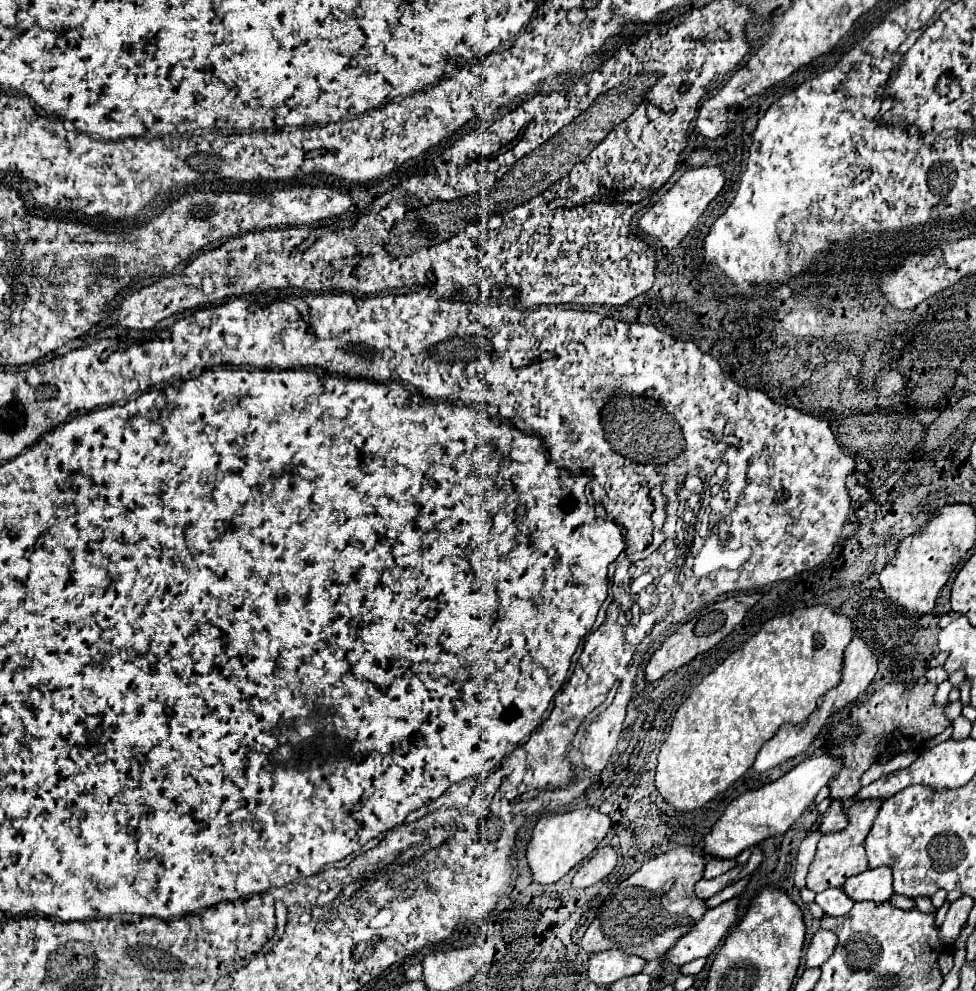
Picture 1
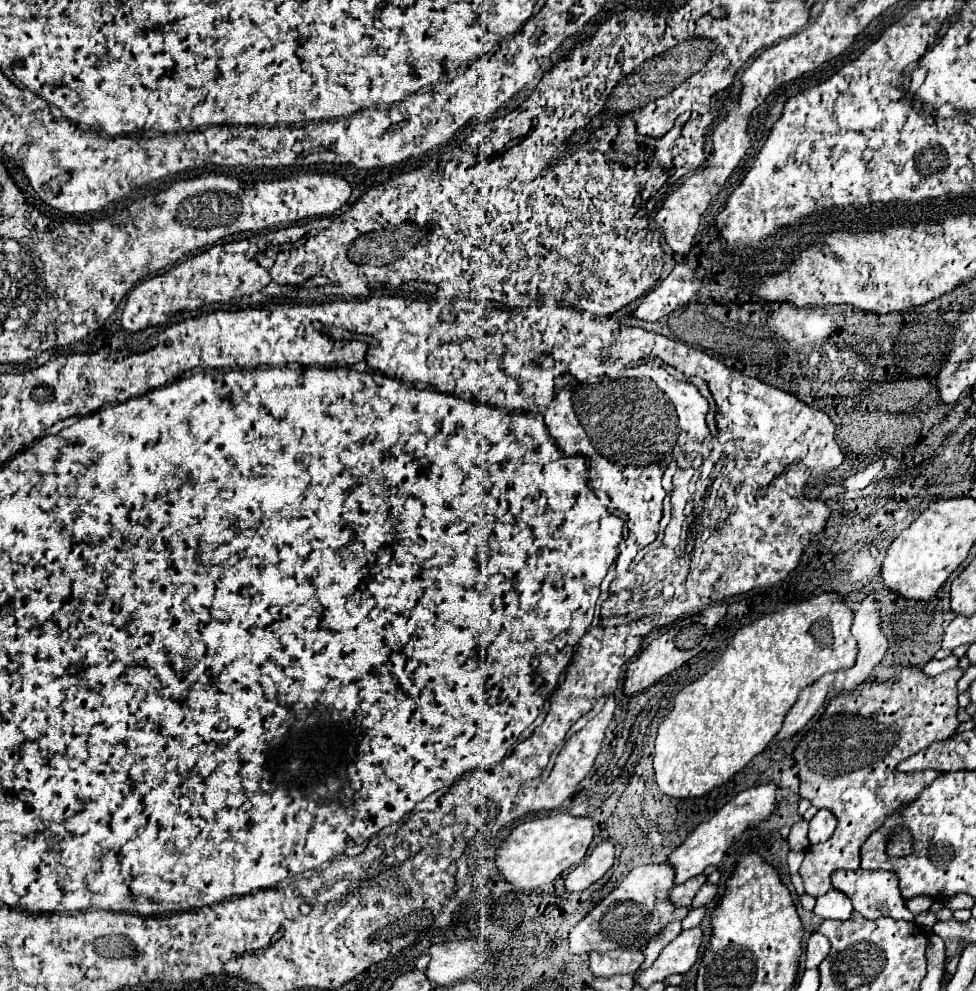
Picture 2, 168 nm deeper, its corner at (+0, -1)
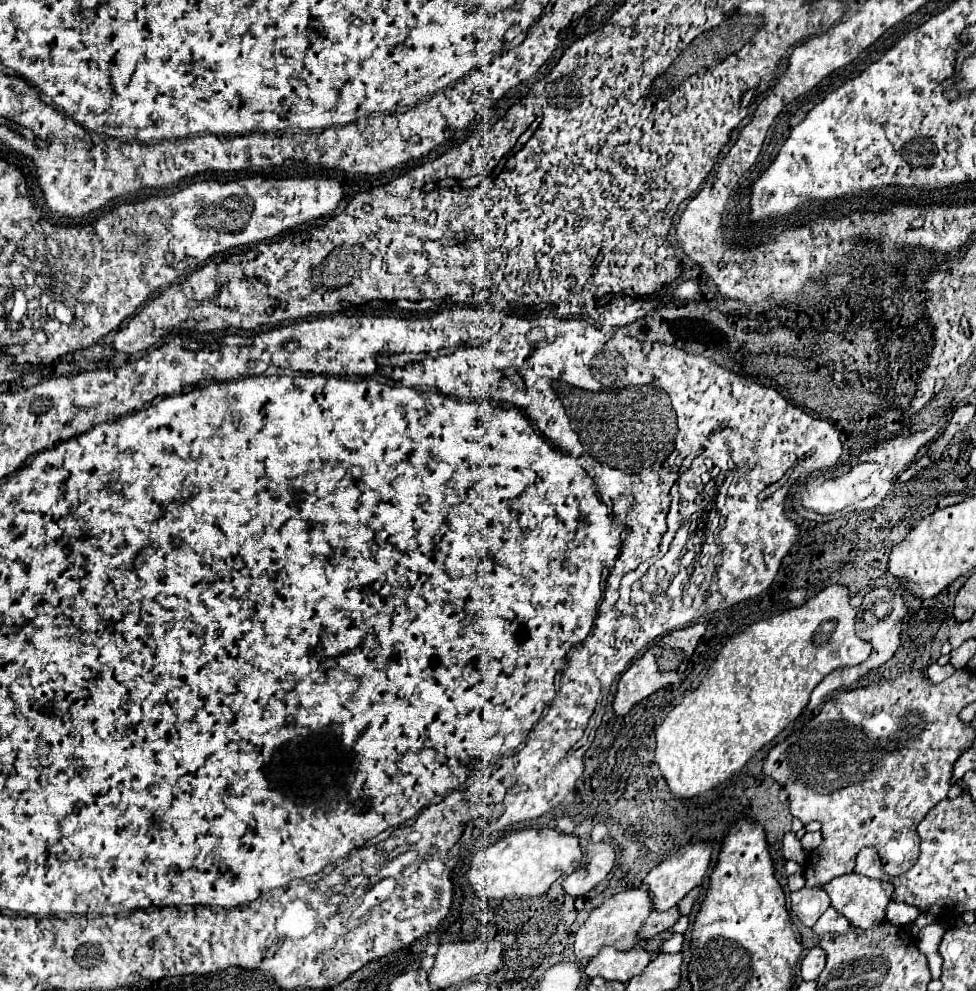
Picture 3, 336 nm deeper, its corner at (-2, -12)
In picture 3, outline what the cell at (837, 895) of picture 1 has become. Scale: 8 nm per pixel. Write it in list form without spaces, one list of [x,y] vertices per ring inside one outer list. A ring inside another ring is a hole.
[[[828,907],[826,913],[814,925],[814,931],[818,935],[824,935],[824,933],[846,933],[846,931],[850,931],[850,927],[852,925],[848,923],[848,919],[840,911],[836,911],[834,907]]]

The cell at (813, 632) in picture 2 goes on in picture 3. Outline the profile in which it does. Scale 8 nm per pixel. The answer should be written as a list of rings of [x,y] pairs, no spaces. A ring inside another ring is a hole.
[[[830,585],[830,587],[822,589],[818,595],[814,595],[810,601],[806,601],[802,607],[790,609],[790,611],[786,611],[786,613],[782,613],[782,615],[776,615],[776,617],[772,617],[772,619],[766,619],[766,621],[758,621],[758,623],[750,625],[746,631],[730,637],[730,639],[724,643],[722,651],[718,653],[714,665],[708,669],[706,677],[700,681],[700,687],[698,687],[696,691],[688,693],[688,695],[668,713],[666,721],[656,729],[656,763],[658,763],[660,771],[662,771],[662,777],[666,779],[668,787],[670,787],[670,793],[672,793],[674,797],[686,797],[686,799],[690,799],[690,797],[702,795],[702,793],[712,791],[712,789],[716,789],[718,785],[726,783],[734,773],[742,771],[742,767],[754,757],[754,753],[758,753],[766,743],[770,743],[772,739],[776,739],[776,735],[778,735],[780,731],[784,731],[784,729],[802,713],[802,709],[806,707],[806,703],[808,703],[808,699],[810,699],[812,689],[814,689],[828,673],[832,673],[832,671],[838,669],[838,667],[852,667],[852,665],[864,663],[864,661],[868,659],[868,655],[870,655],[870,643],[858,639],[856,633],[854,633],[856,613],[858,613],[858,609],[850,605],[848,589],[842,587],[842,585]]]

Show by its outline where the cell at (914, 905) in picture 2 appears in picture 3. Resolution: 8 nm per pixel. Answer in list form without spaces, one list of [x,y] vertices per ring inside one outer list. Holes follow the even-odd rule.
[[[892,901],[888,905],[888,911],[886,911],[886,919],[894,925],[910,925],[916,921],[916,917],[920,915],[920,909],[912,907],[912,905],[906,905],[906,903],[896,903]]]

